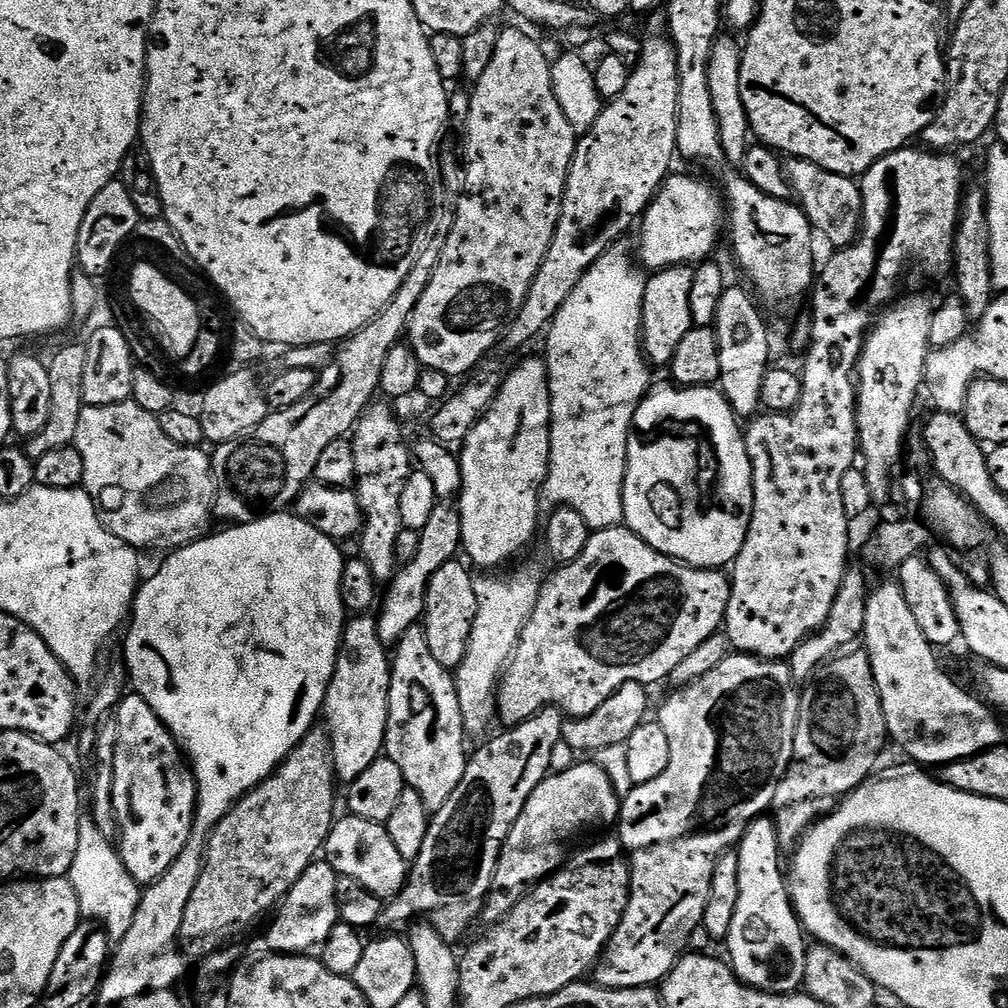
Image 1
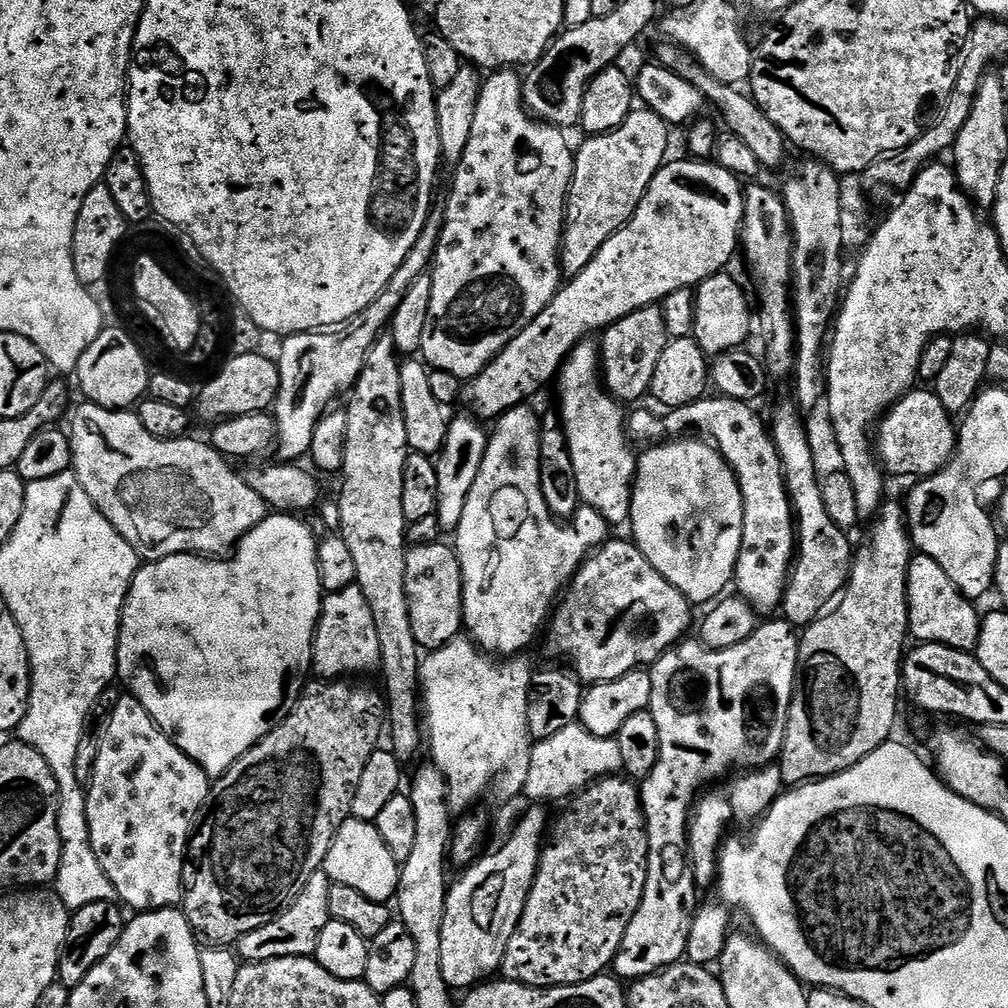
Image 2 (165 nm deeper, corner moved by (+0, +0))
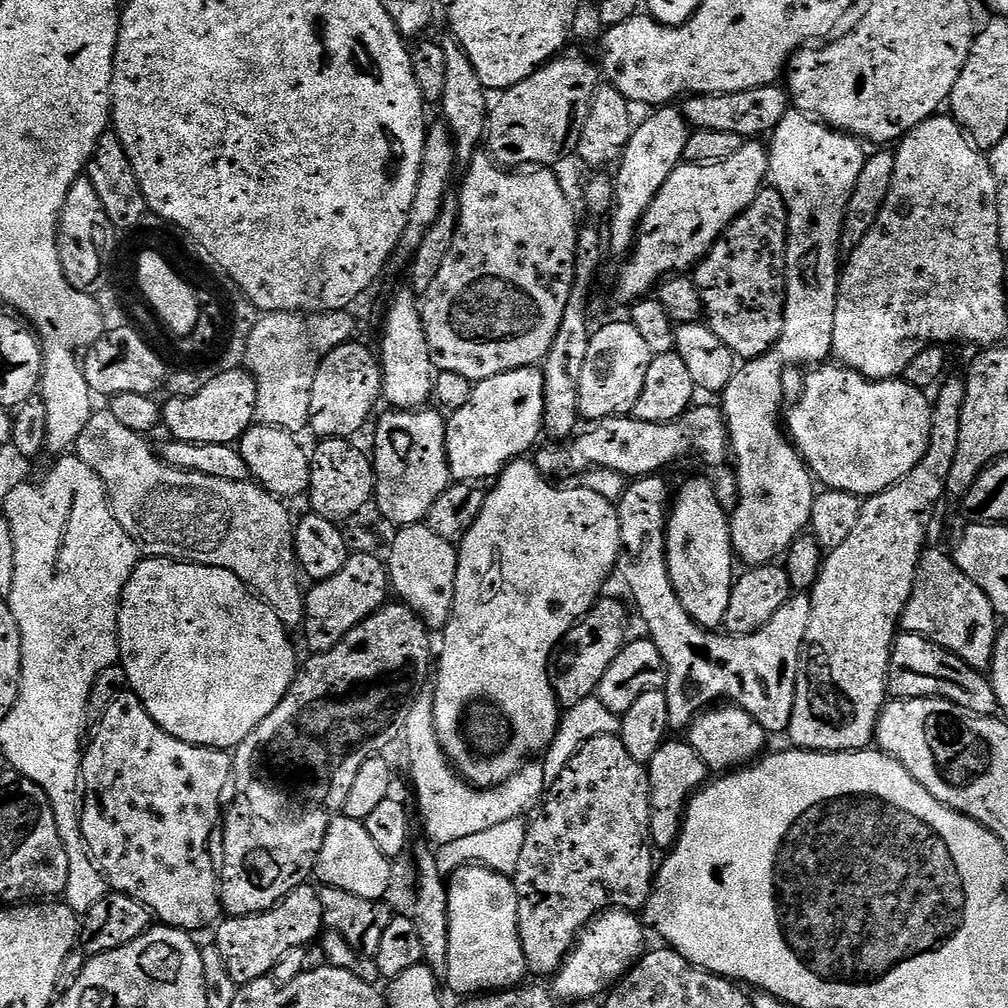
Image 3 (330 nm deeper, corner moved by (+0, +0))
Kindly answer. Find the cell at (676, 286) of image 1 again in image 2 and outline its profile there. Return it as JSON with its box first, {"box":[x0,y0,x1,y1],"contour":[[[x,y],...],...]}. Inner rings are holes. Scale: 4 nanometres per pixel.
{"box":[600,306,670,402],"contour":[[[653,306],[638,310],[622,318],[617,324],[603,329],[600,338],[600,370],[602,383],[608,393],[621,402],[647,397],[654,382],[658,358],[662,358],[662,350],[666,350],[670,339],[660,308]]]}

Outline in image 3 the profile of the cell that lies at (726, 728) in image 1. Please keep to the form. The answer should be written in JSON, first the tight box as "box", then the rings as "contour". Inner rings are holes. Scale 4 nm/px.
{"box":[616,476,812,733],"contour":[[[642,476],[633,479],[625,487],[616,504],[616,513],[620,519],[620,556],[616,559],[618,576],[628,583],[628,592],[648,627],[647,639],[658,646],[658,654],[664,659],[664,686],[668,707],[669,729],[687,729],[696,719],[701,710],[707,709],[713,702],[720,702],[725,696],[727,703],[746,710],[746,714],[753,716],[769,733],[783,733],[790,722],[790,714],[794,710],[794,694],[796,693],[796,675],[800,669],[800,657],[804,647],[804,635],[810,626],[810,610],[812,598],[808,594],[793,594],[788,603],[766,622],[754,634],[749,636],[729,636],[717,634],[699,624],[686,614],[682,602],[676,597],[672,589],[672,579],[668,573],[668,554],[664,551],[664,538],[668,527],[668,513],[670,511],[670,492],[664,476]]]}

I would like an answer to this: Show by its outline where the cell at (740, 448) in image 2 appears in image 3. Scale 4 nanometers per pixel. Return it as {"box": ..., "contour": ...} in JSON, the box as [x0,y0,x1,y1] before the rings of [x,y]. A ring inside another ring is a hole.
{"box":[535,404,730,478],"contour":[[[699,404],[682,413],[677,420],[665,424],[642,422],[635,420],[632,415],[602,418],[589,427],[592,428],[589,432],[581,431],[573,435],[563,445],[564,452],[559,452],[556,449],[559,447],[555,443],[545,443],[545,448],[541,447],[535,453],[536,469],[549,478],[556,478],[559,472],[583,474],[589,472],[591,468],[605,468],[614,470],[625,478],[639,478],[657,475],[667,464],[679,456],[688,456],[691,452],[701,456],[708,464],[720,464],[723,460],[727,461],[730,456],[728,427],[724,421],[723,411],[717,405],[715,408],[712,404]]]}

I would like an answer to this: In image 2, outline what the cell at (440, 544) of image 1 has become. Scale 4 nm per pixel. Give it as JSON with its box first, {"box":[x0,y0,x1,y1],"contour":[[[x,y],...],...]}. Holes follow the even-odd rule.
{"box":[435,415,489,533],"contour":[[[471,415],[460,416],[448,425],[446,442],[435,457],[438,474],[438,506],[436,517],[445,533],[455,533],[462,522],[462,510],[466,510],[466,498],[470,498],[470,490],[474,486],[474,478],[478,478],[478,470],[482,470],[482,458],[486,454],[489,433],[479,419]]]}

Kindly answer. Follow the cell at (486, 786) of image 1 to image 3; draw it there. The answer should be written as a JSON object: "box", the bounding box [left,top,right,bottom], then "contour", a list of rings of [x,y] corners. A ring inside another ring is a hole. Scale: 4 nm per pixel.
{"box":[554,598,628,709],"contour":[[[601,598],[584,615],[584,619],[572,629],[570,641],[572,640],[572,648],[576,651],[576,657],[565,666],[564,673],[560,677],[557,675],[554,680],[556,702],[561,709],[573,708],[578,706],[578,702],[595,696],[596,688],[602,682],[602,674],[606,674],[610,662],[618,658],[618,654],[625,646],[624,631],[627,628],[628,612],[624,609],[623,602]]]}

